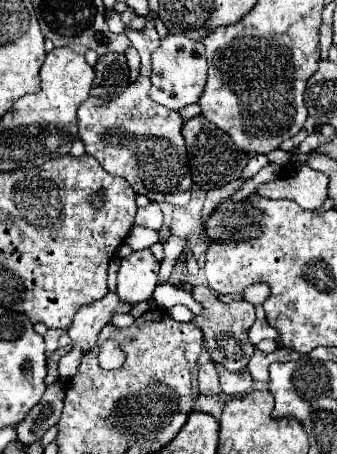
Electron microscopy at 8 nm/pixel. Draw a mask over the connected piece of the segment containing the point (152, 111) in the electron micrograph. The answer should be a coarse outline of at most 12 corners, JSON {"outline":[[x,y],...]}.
{"outline":[[154,23],[126,31],[140,79],[88,97],[78,137],[150,201],[186,205],[184,119],[150,97]]}

